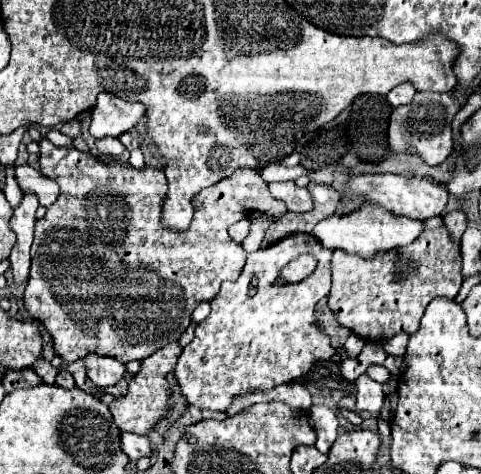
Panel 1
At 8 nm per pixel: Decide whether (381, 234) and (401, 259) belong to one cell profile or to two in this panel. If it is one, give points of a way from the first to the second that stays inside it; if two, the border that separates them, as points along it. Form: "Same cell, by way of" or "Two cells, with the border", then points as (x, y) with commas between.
Two cells, with the border (365, 258), (371, 258), (383, 251), (396, 250), (397, 247), (410, 245), (419, 237)

